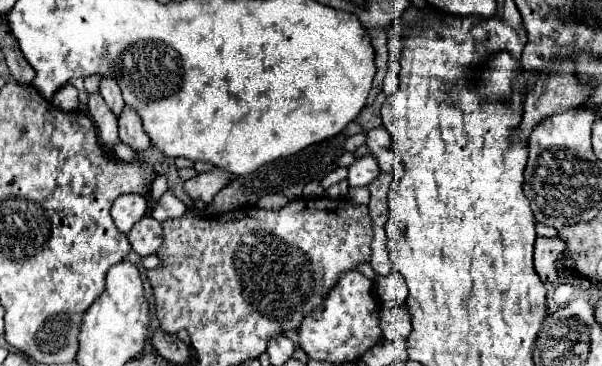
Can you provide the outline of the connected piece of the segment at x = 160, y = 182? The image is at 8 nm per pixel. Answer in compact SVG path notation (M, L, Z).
M158 175L152 183L152 211L155 209L160 197L167 190L167 179L164 175Z

